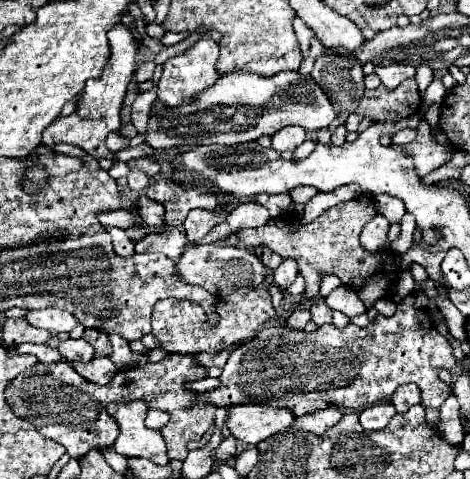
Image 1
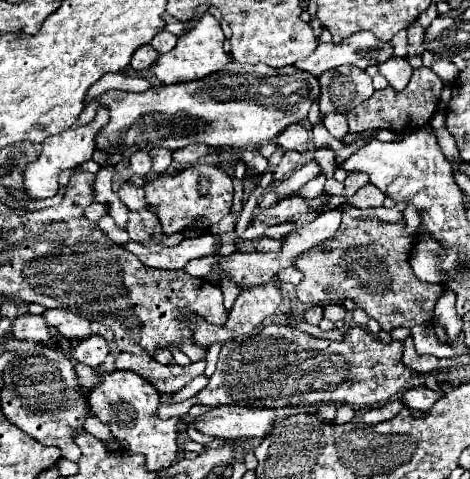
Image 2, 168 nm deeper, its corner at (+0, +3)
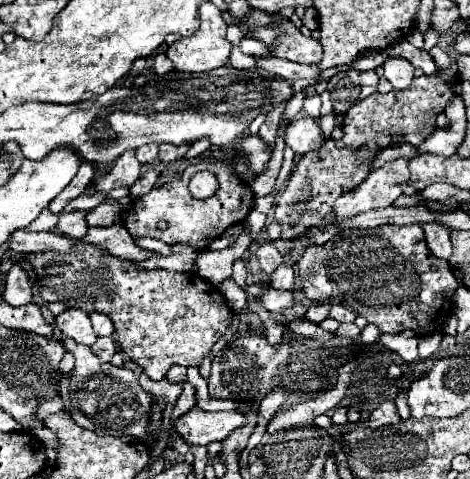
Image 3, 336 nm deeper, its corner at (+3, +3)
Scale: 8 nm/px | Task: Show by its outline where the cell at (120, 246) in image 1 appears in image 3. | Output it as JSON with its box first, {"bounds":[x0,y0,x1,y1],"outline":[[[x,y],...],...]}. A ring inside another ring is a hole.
{"bounds":[86,201,122,227],"outline":[[[104,201],[96,209],[86,213],[86,223],[90,227],[110,227],[110,225],[114,225],[114,217],[120,209],[122,207],[118,201]]]}

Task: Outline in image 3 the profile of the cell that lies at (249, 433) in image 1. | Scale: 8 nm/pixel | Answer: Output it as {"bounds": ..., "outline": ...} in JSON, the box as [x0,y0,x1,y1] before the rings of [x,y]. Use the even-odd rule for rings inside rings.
{"bounds":[176,407,244,445],"outline":[[[194,407],[182,415],[180,421],[176,421],[176,433],[188,445],[208,445],[212,441],[226,439],[242,423],[244,417],[238,411],[208,413],[200,407]]]}

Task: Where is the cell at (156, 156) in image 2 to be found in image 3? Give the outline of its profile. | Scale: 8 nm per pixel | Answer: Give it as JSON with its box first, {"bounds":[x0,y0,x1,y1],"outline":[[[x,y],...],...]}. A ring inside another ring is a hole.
{"bounds":[158,143,190,163],"outline":[[[162,143],[160,145],[160,153],[158,153],[158,159],[162,163],[170,163],[170,161],[176,161],[178,157],[182,157],[186,151],[188,151],[190,145],[172,145],[172,143]]]}

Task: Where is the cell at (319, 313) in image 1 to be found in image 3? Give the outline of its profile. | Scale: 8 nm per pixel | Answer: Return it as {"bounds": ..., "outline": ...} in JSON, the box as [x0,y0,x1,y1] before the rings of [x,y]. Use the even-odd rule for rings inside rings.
{"bounds":[330,305,356,323],"outline":[[[334,305],[332,311],[330,311],[330,317],[336,319],[338,323],[352,323],[356,319],[356,315],[350,309],[342,307],[342,305]]]}

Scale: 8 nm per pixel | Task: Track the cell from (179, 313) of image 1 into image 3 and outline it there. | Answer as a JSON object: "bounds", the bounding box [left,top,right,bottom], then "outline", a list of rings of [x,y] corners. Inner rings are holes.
{"bounds":[262,289,296,313],"outline":[[[268,289],[264,293],[264,297],[262,297],[262,305],[270,313],[282,313],[286,309],[292,309],[296,305],[296,299],[294,299],[292,291],[274,291],[274,289]]]}

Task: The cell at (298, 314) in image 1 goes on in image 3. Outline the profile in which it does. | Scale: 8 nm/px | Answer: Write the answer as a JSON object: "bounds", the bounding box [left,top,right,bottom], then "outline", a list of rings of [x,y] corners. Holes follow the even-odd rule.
{"bounds":[306,303,330,323],"outline":[[[322,303],[322,305],[310,305],[308,307],[308,313],[306,313],[306,319],[312,321],[312,323],[322,323],[330,313],[330,305],[328,303]]]}

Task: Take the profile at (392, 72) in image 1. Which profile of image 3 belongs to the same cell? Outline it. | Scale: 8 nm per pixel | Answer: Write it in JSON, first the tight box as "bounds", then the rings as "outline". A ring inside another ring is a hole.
{"bounds":[384,59,414,89],"outline":[[[392,59],[384,61],[384,77],[392,83],[394,89],[406,89],[414,79],[414,65],[406,59]]]}

